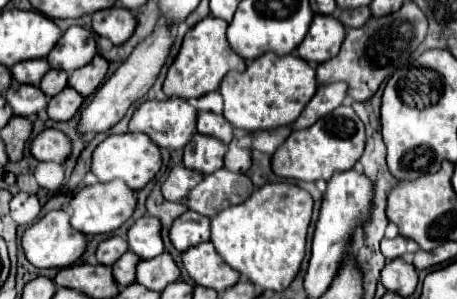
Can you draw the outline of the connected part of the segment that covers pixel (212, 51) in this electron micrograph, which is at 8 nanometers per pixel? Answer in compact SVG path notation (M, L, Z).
M208 16L204 20L200 20L186 36L182 42L182 48L174 60L174 64L170 66L166 80L164 80L164 94L166 96L180 96L180 98L200 98L208 92L214 92L220 88L222 78L230 72L242 72L246 70L246 60L242 56L238 56L228 40L226 40L226 28L228 24L220 18Z

